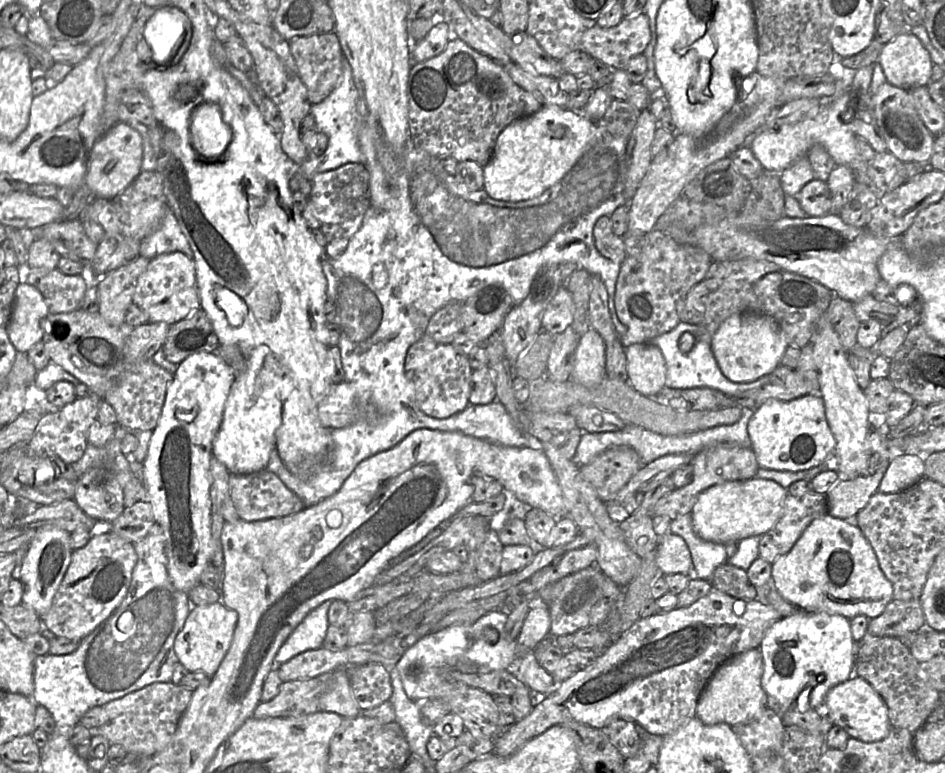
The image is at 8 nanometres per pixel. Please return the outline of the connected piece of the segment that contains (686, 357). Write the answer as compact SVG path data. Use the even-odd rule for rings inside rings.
M679 322L672 330L669 332L663 333L654 339L652 339L650 342L645 342L645 343L651 343L656 345L662 352L665 363L666 363L666 381L665 381L665 387L667 388L672 388L672 389L691 389L691 388L700 388L700 387L707 387L711 389L718 390L728 396L733 396L745 391L750 391L757 389L767 383L769 383L769 377L768 375L760 377L759 379L752 381L752 382L746 382L746 383L739 383L739 382L733 382L729 380L721 371L717 360L713 354L711 344L705 341L697 341L694 347L687 353L682 352L679 349L679 339L680 336L684 332L690 332L692 333L695 337L697 336L697 331L698 328L695 328L691 326L689 323L683 323Z

